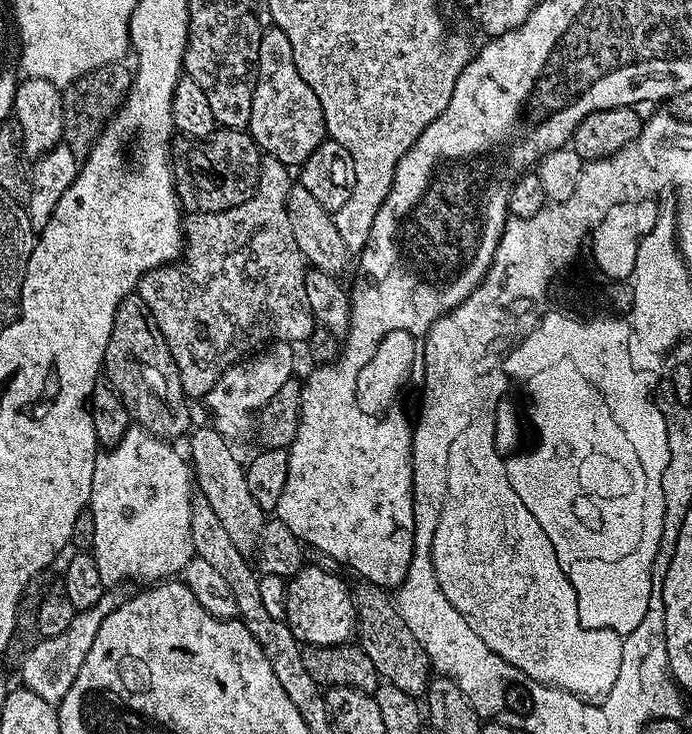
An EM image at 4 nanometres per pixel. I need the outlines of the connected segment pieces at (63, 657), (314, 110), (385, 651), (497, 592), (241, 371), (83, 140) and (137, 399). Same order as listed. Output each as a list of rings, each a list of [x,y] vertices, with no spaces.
[[[116,590],[105,591],[102,598],[94,606],[77,612],[76,617],[66,626],[66,630],[57,636],[37,639],[37,644],[24,656],[20,664],[20,676],[23,687],[38,694],[46,702],[59,705],[62,698],[74,686],[74,678],[78,678],[78,670],[82,670],[82,662],[86,662],[86,654],[90,646],[94,646],[94,634],[98,634],[98,626],[122,602],[122,596]]]
[[[275,26],[266,29],[258,46],[256,89],[247,131],[261,153],[278,158],[278,162],[289,166],[304,164],[306,158],[310,158],[310,154],[314,154],[316,147],[326,139],[318,94],[314,94],[302,74],[298,74],[298,66],[294,66],[294,50],[290,50],[286,34]]]
[[[360,582],[357,585],[357,588],[354,588],[355,635],[366,658],[374,662],[376,673],[387,683],[398,686],[398,690],[406,690],[406,694],[411,696],[423,697],[428,691],[430,679],[430,665],[426,650],[422,650],[418,638],[410,634],[410,626],[402,622],[402,614],[398,614],[393,597],[385,589],[367,582]]]
[[[480,410],[473,415],[466,430],[462,430],[462,434],[458,434],[458,438],[454,438],[453,445],[449,448],[446,498],[438,516],[438,530],[434,530],[432,565],[442,594],[446,594],[446,598],[450,598],[450,606],[454,606],[454,610],[458,610],[458,614],[462,614],[466,618],[466,622],[470,622],[470,630],[474,630],[474,634],[478,634],[478,638],[482,638],[482,642],[486,642],[486,646],[490,646],[490,650],[494,650],[494,654],[502,657],[509,669],[515,671],[517,669],[522,672],[525,679],[566,690],[585,700],[600,700],[608,695],[620,671],[625,633],[609,628],[582,626],[582,622],[578,618],[578,596],[574,594],[574,588],[570,586],[570,580],[566,578],[566,574],[554,554],[554,548],[550,546],[550,540],[546,538],[546,532],[538,523],[538,518],[534,518],[534,514],[530,510],[526,510],[521,496],[514,494],[514,486],[510,486],[506,468],[500,459],[500,451],[496,445],[496,433],[490,429],[485,411]]]
[[[270,343],[259,351],[254,351],[243,360],[237,360],[231,364],[214,382],[214,386],[202,398],[202,404],[208,407],[212,415],[211,427],[221,432],[224,439],[229,442],[237,442],[248,432],[248,427],[253,427],[254,417],[260,409],[266,407],[286,386],[288,380],[293,379],[292,367],[296,364],[296,356],[291,343]]]
[[[127,63],[103,64],[78,78],[74,83],[63,89],[62,114],[64,115],[63,143],[70,146],[70,150],[77,158],[88,155],[92,143],[100,135],[109,116],[124,103],[124,96],[132,85],[131,67]]]
[[[138,294],[124,296],[114,314],[102,372],[139,427],[169,442],[176,442],[189,431],[189,401],[180,381],[180,371],[166,346],[166,338],[162,338],[162,330],[158,330],[158,322],[154,322],[154,314],[150,314],[150,306]]]

